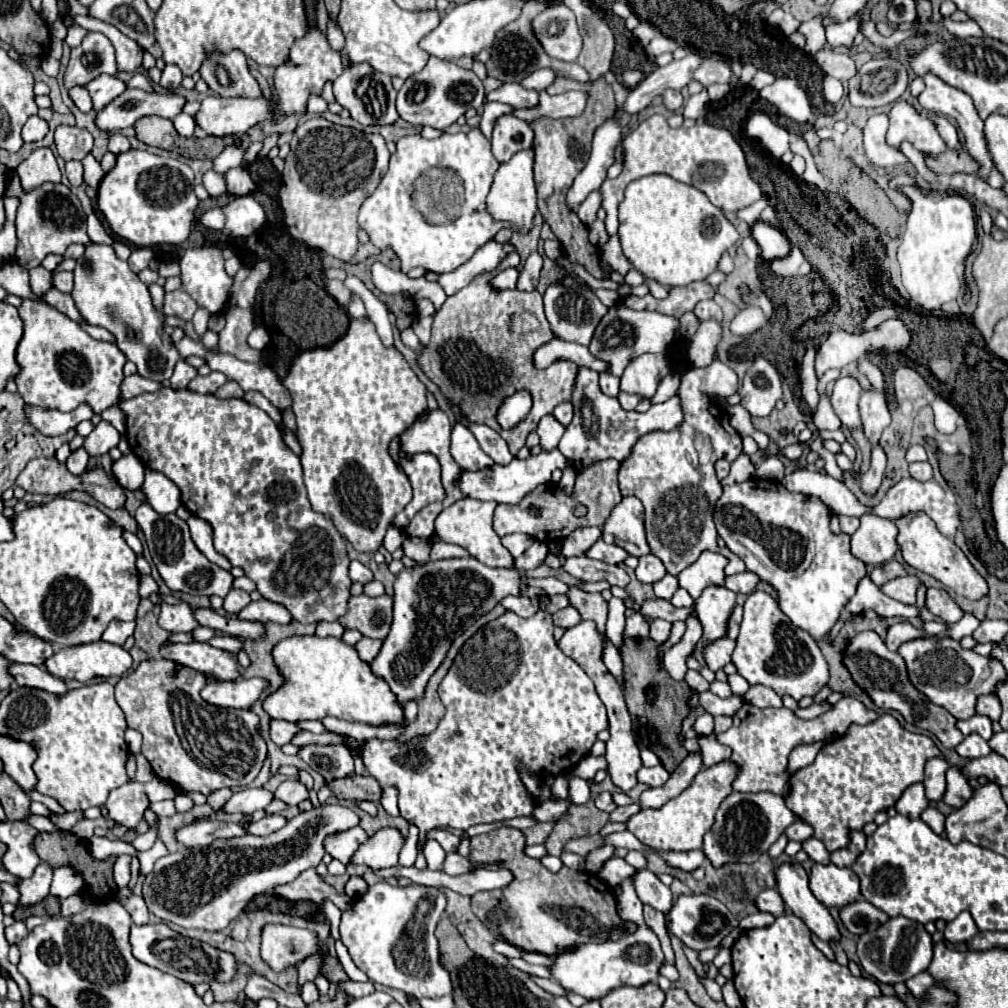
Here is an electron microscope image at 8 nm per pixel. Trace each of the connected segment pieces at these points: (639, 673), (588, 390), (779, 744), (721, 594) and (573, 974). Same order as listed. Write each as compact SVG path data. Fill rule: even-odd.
M630 637L624 639L620 647L620 657L624 663L624 699L626 707L634 719L634 733L640 747L652 749L668 773L672 773L678 763L688 755L688 751L680 745L680 725L688 715L688 695L690 687L686 681L674 681L664 669L658 667L656 661L658 643L650 641L650 637Z
M586 367L578 369L576 389L572 393L572 405L574 405L574 419L566 427L566 433L560 439L558 449L562 449L562 453L566 455L566 459L572 463L572 467L578 473L610 457L616 461L624 461L626 453L630 453L638 437L652 431L670 431L682 423L682 409L678 405L678 397L670 397L664 403L656 403L646 413L624 411L616 397L606 397L600 391L598 373Z
M842 697L830 711L822 713L820 717L806 721L796 717L790 709L758 709L750 703L744 703L734 713L734 723L728 731L718 735L722 745L732 749L732 761L740 765L740 773L732 783L734 791L742 793L760 793L770 791L776 795L786 797L790 793L790 771L788 771L788 755L798 745L810 745L818 741L834 741L846 735L850 725L866 725L876 721L878 715L866 709L860 701L852 697Z
M706 587L698 601L694 603L698 619L704 627L702 639L696 643L692 657L706 665L704 661L704 649L714 643L716 639L722 639L728 635L728 619L736 607L736 593L728 591L726 587Z
M640 917L636 933L628 937L604 943L584 943L552 955L550 959L552 965L548 967L548 971L552 973L552 979L558 981L568 993L582 995L584 999L602 999L610 989L616 989L618 985L638 987L646 981L654 981L658 977L660 965L664 963L664 953L660 949L658 937Z

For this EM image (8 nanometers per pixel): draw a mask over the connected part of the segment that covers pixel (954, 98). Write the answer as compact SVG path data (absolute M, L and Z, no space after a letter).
M926 73L922 79L924 79L926 87L924 87L924 91L918 95L920 105L922 105L926 111L944 115L944 117L954 119L954 121L958 123L960 131L964 133L964 147L966 147L968 155L978 163L978 177L984 179L984 181L986 181L988 185L992 185L994 189L1002 189L1006 181L1004 181L1002 173L998 171L998 167L996 167L996 163L994 163L994 159L992 159L992 155L990 155L990 151L988 151L988 143L986 143L986 137L984 137L984 123L982 123L982 119L978 117L972 99L970 99L964 91L946 85L942 79L938 79L938 77L932 75L932 73Z

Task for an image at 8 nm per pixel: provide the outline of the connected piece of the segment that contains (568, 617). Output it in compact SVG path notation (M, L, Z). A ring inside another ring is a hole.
M574 607L560 609L560 611L554 613L552 617L554 617L554 625L556 625L556 627L564 627L564 629L572 629L572 627L576 627L576 625L582 621L578 609L574 609Z

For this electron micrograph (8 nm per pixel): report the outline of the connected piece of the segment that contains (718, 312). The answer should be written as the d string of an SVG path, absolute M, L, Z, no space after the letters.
M712 299L700 301L700 303L696 305L696 309L694 309L694 315L698 317L700 323L704 323L704 321L708 321L708 319L722 321L722 309L720 309Z

